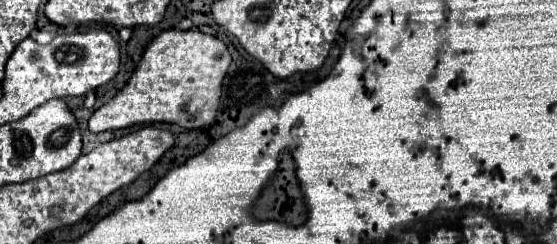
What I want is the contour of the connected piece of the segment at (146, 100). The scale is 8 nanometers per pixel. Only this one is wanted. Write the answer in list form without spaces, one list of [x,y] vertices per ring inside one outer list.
[[[167,29],[149,43],[129,83],[109,103],[93,111],[89,129],[101,133],[141,123],[177,123],[185,129],[211,125],[219,109],[221,81],[229,65],[231,55],[221,39],[197,29]]]

